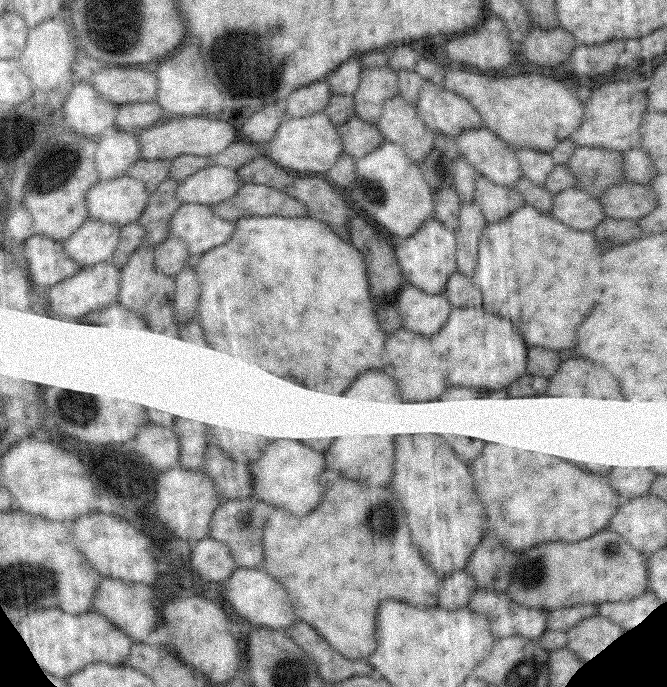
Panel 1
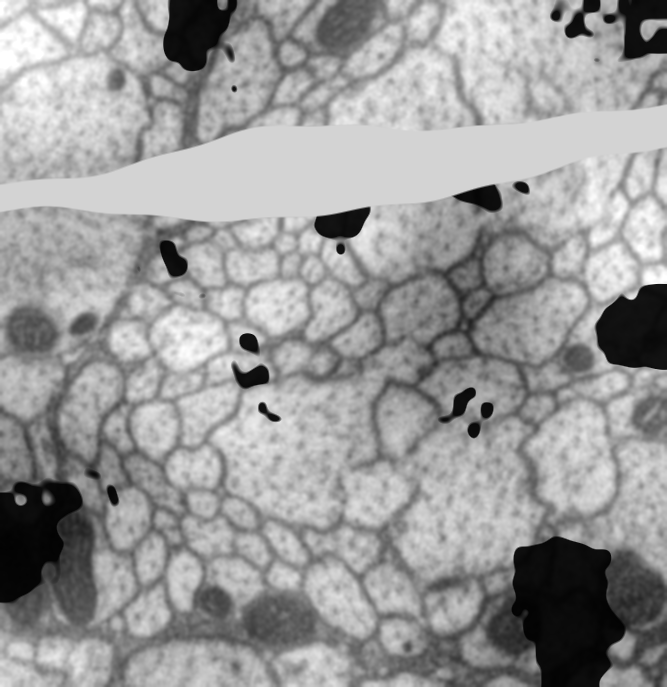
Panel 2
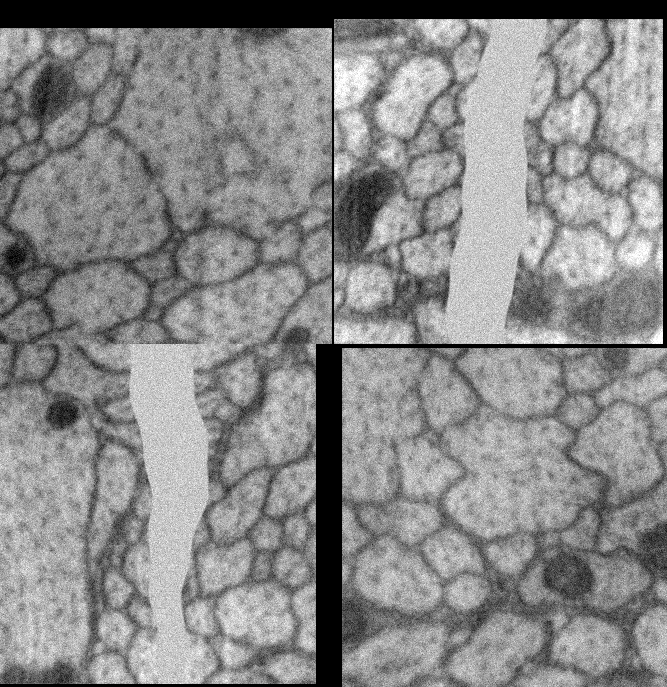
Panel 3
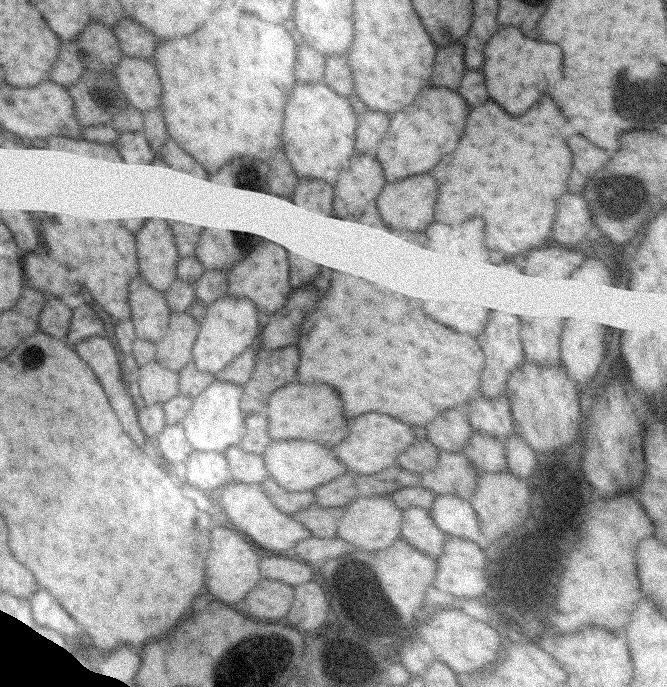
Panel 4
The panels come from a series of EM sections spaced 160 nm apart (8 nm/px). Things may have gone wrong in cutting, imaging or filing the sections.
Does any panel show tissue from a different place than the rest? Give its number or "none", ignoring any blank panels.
none

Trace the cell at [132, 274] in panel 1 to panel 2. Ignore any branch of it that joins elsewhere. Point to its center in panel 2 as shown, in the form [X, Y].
[205, 538]

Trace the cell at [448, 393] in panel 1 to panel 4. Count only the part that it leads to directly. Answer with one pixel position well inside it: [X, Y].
[372, 128]

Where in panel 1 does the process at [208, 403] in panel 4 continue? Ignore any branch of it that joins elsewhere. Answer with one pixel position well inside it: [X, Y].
[306, 145]

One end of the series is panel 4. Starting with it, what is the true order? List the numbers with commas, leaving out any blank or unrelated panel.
4, 3, 2, 1

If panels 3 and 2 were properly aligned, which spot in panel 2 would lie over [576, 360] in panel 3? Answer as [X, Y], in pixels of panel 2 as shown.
[538, 362]

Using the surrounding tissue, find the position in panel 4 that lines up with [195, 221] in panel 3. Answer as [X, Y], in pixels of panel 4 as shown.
[286, 7]

